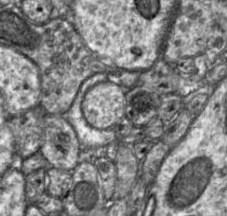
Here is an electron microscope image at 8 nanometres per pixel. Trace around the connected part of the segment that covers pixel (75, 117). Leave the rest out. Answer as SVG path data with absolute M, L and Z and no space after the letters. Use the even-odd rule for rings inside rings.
M95 73L85 79L77 92L73 104L63 114L77 135L81 151L85 150L86 152L84 153L88 153L92 157L91 161L104 156L105 148L110 143L119 143L119 138L117 138L114 129L100 130L93 128L87 123L82 113L82 101L86 92L94 85L107 80L107 73Z

